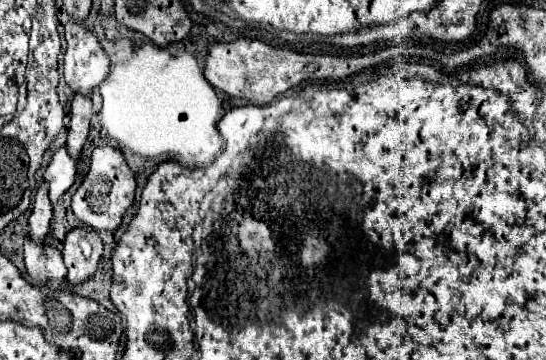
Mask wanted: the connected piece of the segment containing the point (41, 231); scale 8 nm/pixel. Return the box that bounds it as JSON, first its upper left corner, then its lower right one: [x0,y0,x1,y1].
[29,181,53,243]

